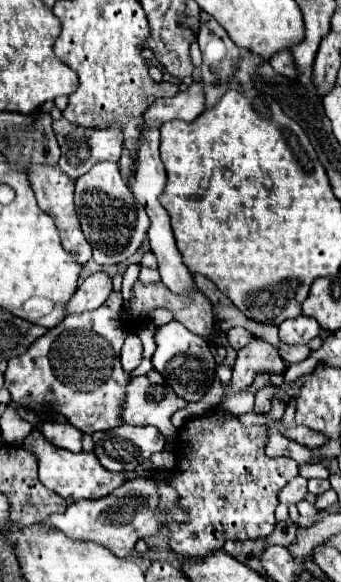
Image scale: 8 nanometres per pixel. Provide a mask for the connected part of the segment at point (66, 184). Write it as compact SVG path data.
M27 164L27 174L29 174L31 188L33 188L35 196L37 196L39 208L45 210L47 214L51 214L55 218L55 222L57 222L63 246L75 254L79 264L85 264L91 258L91 246L89 246L89 242L85 240L85 236L81 232L79 218L77 218L77 212L75 212L75 204L73 204L75 182L57 164L55 166L49 166L49 164Z

